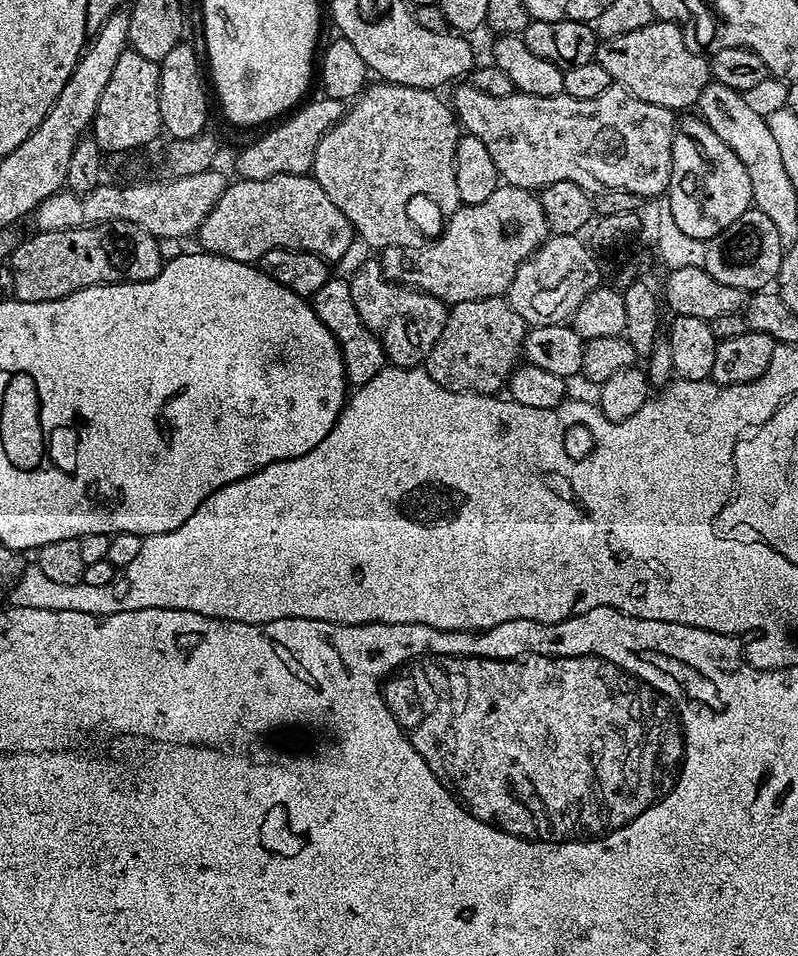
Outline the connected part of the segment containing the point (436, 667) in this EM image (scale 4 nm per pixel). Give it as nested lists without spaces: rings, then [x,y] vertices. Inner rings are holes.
[[[416,652],[416,656],[404,656],[404,660],[396,660],[388,672],[380,672],[376,676],[376,696],[380,696],[380,704],[384,704],[384,712],[388,712],[388,720],[400,727],[400,740],[416,752],[416,760],[428,768],[428,776],[440,784],[440,792],[468,816],[468,820],[476,820],[476,824],[484,824],[484,828],[492,828],[492,832],[500,832],[500,836],[512,836],[512,840],[520,840],[520,844],[532,844],[532,848],[568,848],[568,844],[604,844],[604,840],[612,840],[616,832],[624,832],[624,828],[632,828],[640,816],[648,816],[652,808],[660,808],[676,788],[680,788],[680,776],[684,776],[684,764],[688,764],[688,728],[684,728],[684,712],[680,712],[680,704],[664,692],[664,688],[656,688],[652,680],[644,680],[640,672],[632,672],[632,668],[624,668],[624,664],[616,664],[616,660],[608,660],[608,656],[600,656],[600,652],[516,652],[516,656],[480,656],[480,652]]]

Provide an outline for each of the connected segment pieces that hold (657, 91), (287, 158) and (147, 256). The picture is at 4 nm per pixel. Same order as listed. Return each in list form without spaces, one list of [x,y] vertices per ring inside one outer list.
[[[657,18],[650,26],[642,26],[642,30],[630,30],[630,34],[622,34],[613,40],[600,40],[596,46],[595,60],[600,63],[602,70],[606,70],[606,74],[610,74],[612,81],[619,87],[625,88],[627,92],[634,93],[646,102],[654,102],[654,106],[673,110],[688,107],[691,109],[695,106],[702,90],[710,82],[709,57],[686,46],[684,32],[673,20]]]
[[[309,99],[287,118],[272,126],[277,128],[269,127],[267,129],[269,132],[265,136],[258,137],[249,148],[242,149],[240,157],[236,160],[235,175],[246,180],[261,180],[278,174],[302,176],[311,173],[314,150],[318,150],[318,142],[344,117],[346,111],[345,101],[319,99],[312,101]]]
[[[111,220],[85,228],[37,231],[35,235],[21,239],[10,257],[14,297],[22,302],[60,300],[95,284],[152,280],[166,263],[166,256],[160,253],[161,241],[134,222]]]

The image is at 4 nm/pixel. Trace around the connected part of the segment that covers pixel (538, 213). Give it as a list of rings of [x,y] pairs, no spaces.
[[[501,183],[500,187],[494,190],[494,194],[486,198],[486,202],[465,204],[451,213],[447,220],[448,225],[445,226],[444,233],[433,244],[432,241],[425,243],[424,247],[413,255],[416,257],[413,258],[412,264],[405,266],[402,280],[403,283],[419,288],[421,292],[430,294],[449,306],[478,298],[504,296],[518,266],[522,266],[524,260],[530,259],[550,235],[548,219],[540,205],[539,195],[527,188],[516,188],[513,184]]]

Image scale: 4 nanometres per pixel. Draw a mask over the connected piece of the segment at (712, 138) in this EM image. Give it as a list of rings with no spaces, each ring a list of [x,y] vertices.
[[[681,119],[672,143],[672,177],[666,193],[666,206],[674,214],[674,222],[692,238],[707,242],[726,230],[751,204],[750,174],[738,154],[710,130],[706,121]]]

